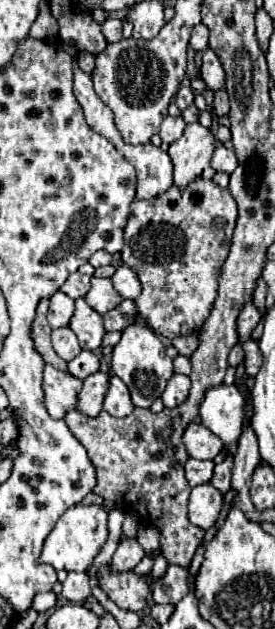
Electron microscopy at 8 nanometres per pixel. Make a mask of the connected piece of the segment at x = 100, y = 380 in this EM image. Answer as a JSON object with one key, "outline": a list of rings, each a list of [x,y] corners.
{"outline":[[[95,372],[89,378],[85,378],[75,410],[79,410],[81,414],[87,414],[89,418],[97,418],[99,412],[103,410],[103,398],[107,392],[107,384],[109,384],[109,374],[105,372]]]}

